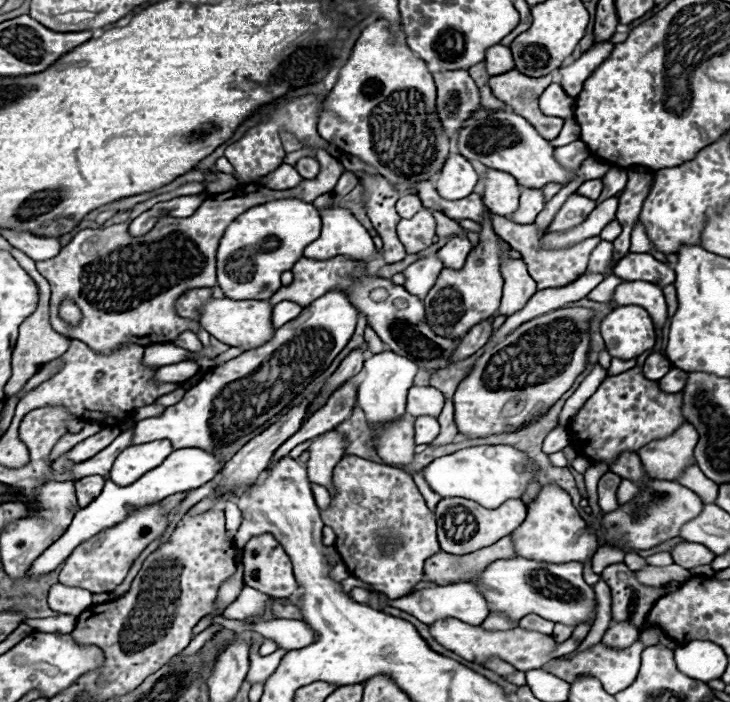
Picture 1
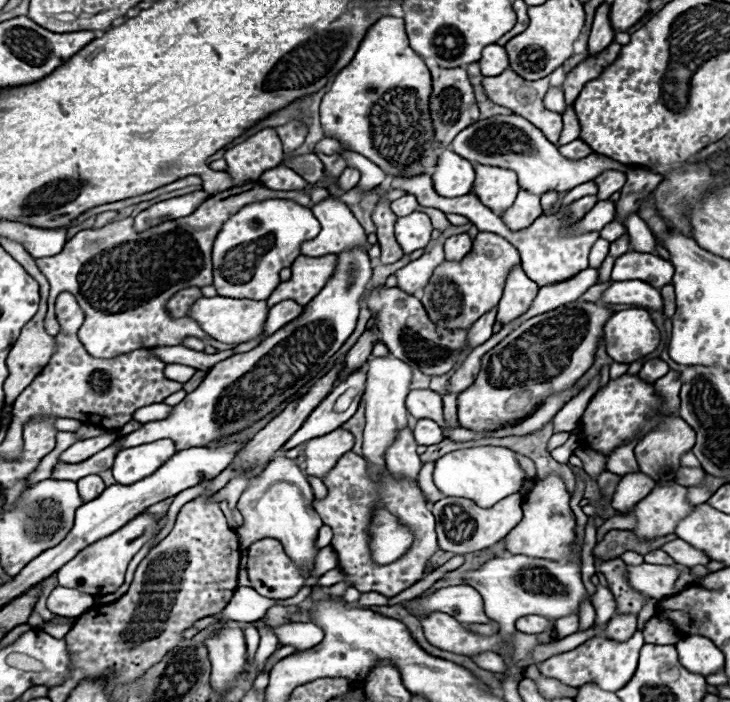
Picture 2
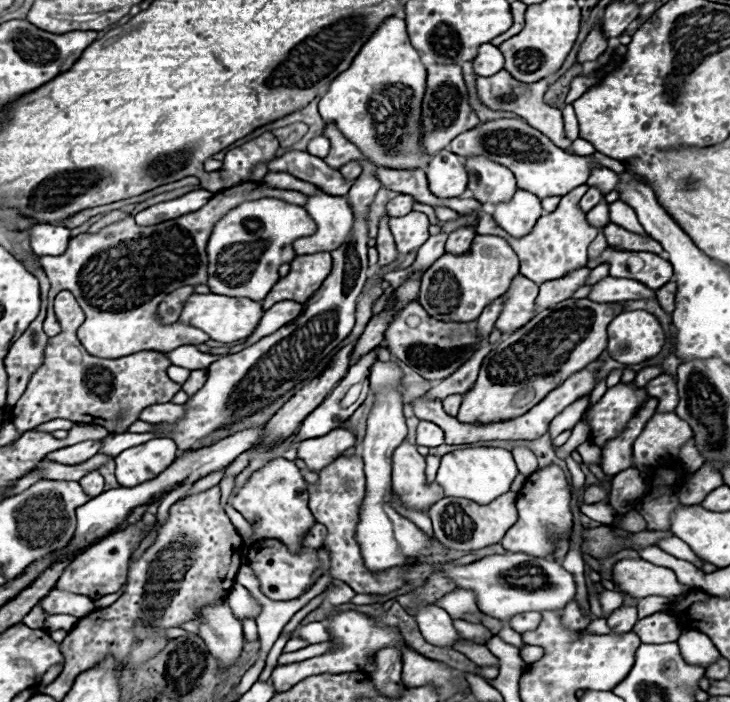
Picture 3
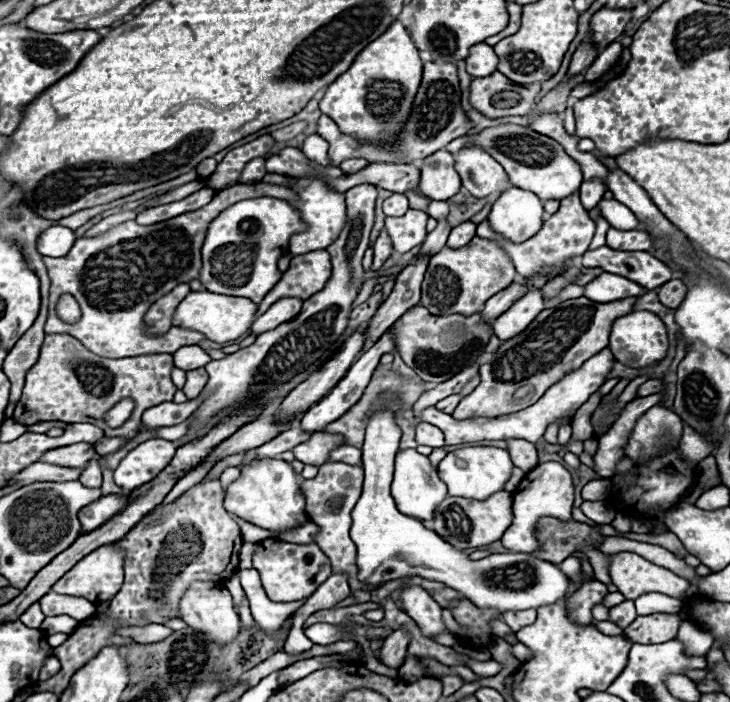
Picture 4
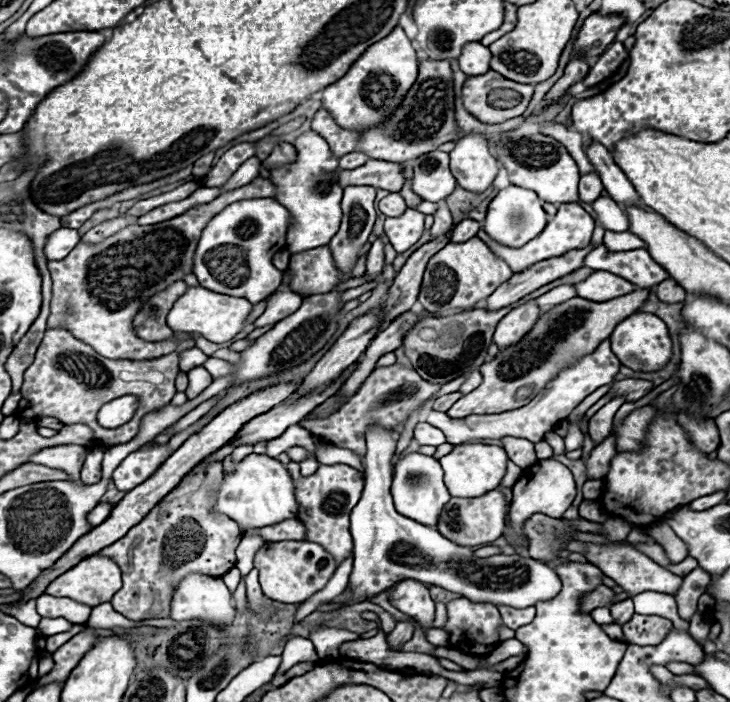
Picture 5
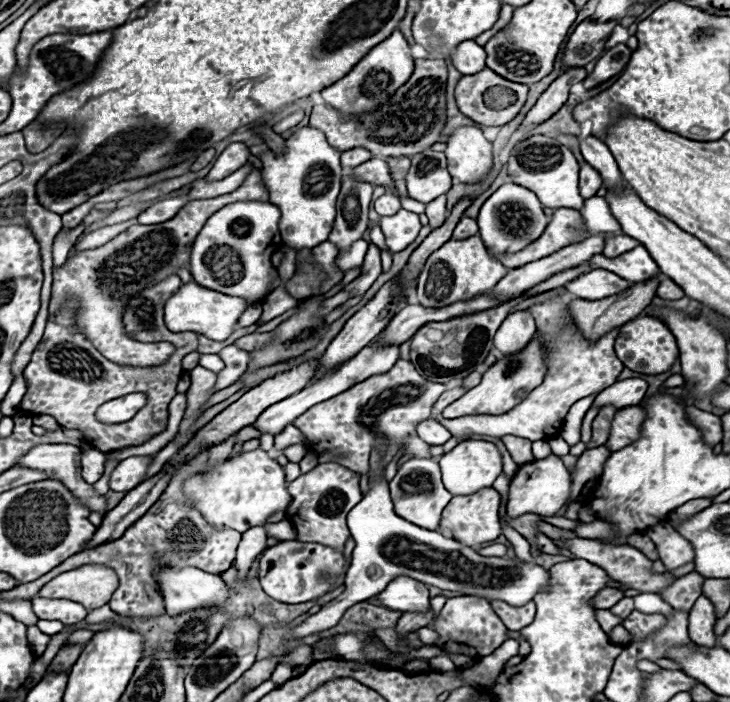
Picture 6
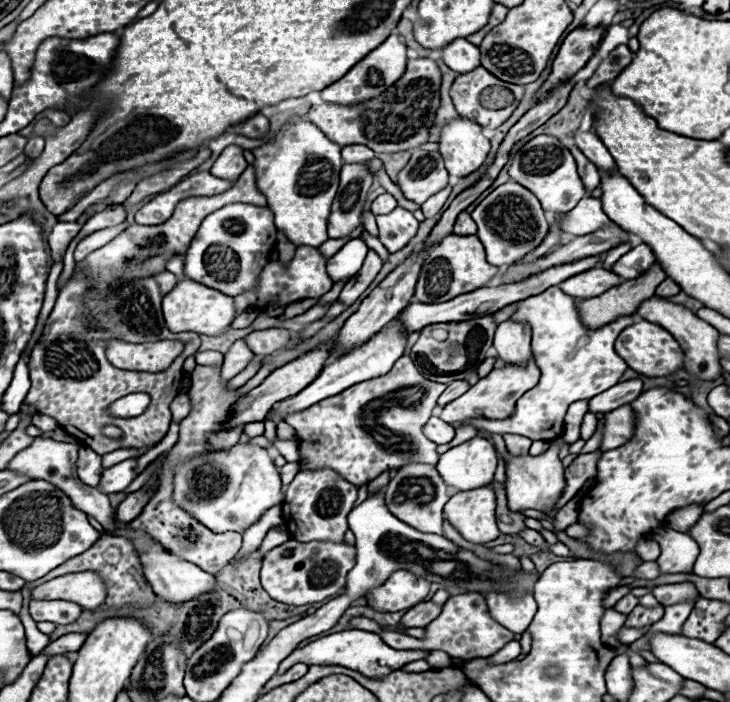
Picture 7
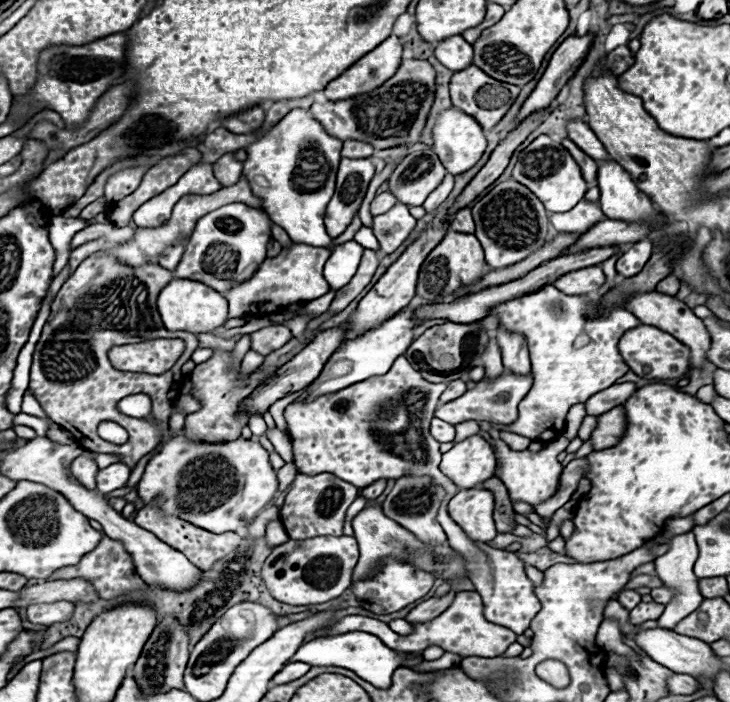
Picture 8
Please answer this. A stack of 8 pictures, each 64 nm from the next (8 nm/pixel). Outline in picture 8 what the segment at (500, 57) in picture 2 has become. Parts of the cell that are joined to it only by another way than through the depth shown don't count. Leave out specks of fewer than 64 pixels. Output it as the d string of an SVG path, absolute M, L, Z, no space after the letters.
M450 36L434 46L434 56L446 68L458 72L472 64L472 46L462 36Z

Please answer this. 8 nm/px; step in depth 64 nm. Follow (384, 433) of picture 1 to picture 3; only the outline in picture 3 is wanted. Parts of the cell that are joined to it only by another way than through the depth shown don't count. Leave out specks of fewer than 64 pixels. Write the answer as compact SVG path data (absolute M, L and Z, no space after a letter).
M402 442L394 450L394 454L392 454L392 490L394 490L394 494L400 498L400 502L406 508L416 508L416 510L428 512L430 506L436 504L444 496L444 492L440 492L440 484L426 482L424 470L426 470L426 458L416 452L416 446Z

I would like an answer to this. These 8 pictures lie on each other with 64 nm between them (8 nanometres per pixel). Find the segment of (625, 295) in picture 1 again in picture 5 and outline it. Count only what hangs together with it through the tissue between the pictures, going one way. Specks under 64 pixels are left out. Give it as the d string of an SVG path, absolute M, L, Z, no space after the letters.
M596 270L586 280L574 284L574 288L580 298L592 300L592 302L604 302L604 300L612 300L616 296L624 296L624 294L632 292L636 286L612 272Z

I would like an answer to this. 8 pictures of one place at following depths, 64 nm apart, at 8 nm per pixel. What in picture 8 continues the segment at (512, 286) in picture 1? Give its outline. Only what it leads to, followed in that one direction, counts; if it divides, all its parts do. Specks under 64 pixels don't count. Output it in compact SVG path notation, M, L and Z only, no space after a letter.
M498 330L496 340L502 350L502 360L504 368L508 372L516 372L518 376L530 372L530 358L528 358L528 348L526 340L520 334L512 334L508 330Z

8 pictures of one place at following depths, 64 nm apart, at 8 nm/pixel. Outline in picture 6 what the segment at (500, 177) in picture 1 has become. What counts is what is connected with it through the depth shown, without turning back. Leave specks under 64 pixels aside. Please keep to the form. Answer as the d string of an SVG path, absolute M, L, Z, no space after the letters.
M458 126L448 134L446 150L448 158L448 172L456 182L480 182L492 168L492 144L482 136L482 130L478 126Z

